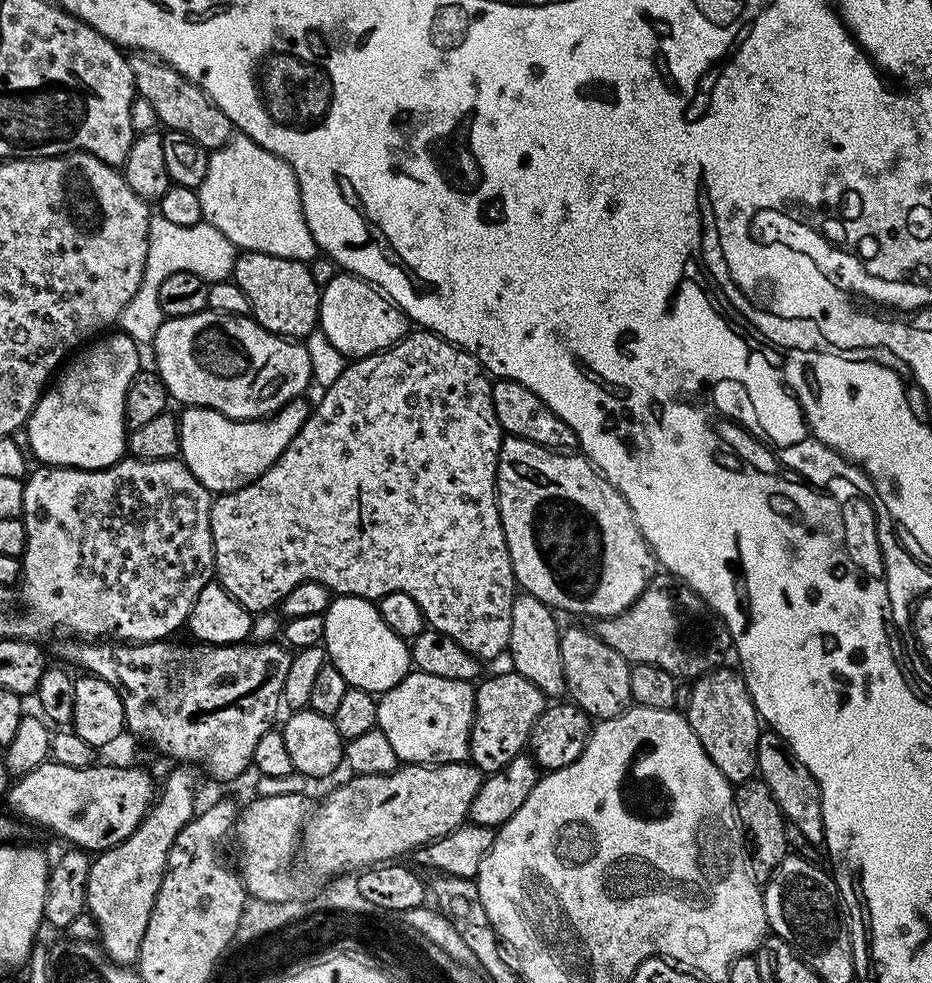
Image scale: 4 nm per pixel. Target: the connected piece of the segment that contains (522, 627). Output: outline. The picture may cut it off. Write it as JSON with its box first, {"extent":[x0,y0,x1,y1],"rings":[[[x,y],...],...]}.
{"extent":[507,595,567,698],"rings":[[[517,595],[510,610],[510,642],[507,655],[512,656],[511,667],[522,678],[530,678],[546,698],[560,698],[567,693],[566,678],[562,674],[561,625],[556,625],[557,613],[538,598]]]}

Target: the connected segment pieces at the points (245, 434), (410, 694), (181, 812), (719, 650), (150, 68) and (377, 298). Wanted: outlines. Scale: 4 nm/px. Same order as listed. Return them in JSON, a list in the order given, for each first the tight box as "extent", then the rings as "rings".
[{"extent":[179,398,310,494],"rings":[[[297,398],[273,416],[262,420],[231,420],[230,417],[209,408],[191,406],[179,413],[180,456],[184,465],[213,494],[236,492],[242,486],[254,482],[290,446],[290,442],[302,430],[310,411],[307,399]]]},{"extent":[376,671,476,764],"rings":[[[409,671],[377,699],[376,727],[386,734],[394,754],[404,764],[458,764],[468,760],[470,730],[476,709],[476,690],[469,681],[438,678]]]},{"extent":[86,766,198,966],"rings":[[[176,766],[176,769],[165,778],[159,789],[152,808],[146,818],[118,846],[106,848],[92,856],[90,874],[86,878],[86,911],[97,922],[100,936],[98,943],[107,956],[111,956],[117,964],[132,966],[139,961],[142,950],[142,938],[146,938],[146,926],[150,926],[150,914],[154,910],[154,902],[158,898],[158,890],[162,886],[162,878],[166,874],[168,855],[182,829],[192,821],[198,811],[196,805],[196,776],[188,766]]]},{"extent":[594,574,730,682],"rings":[[[671,574],[660,575],[653,575],[646,590],[642,590],[640,597],[629,608],[622,610],[622,614],[597,619],[594,631],[598,638],[602,638],[602,642],[606,642],[606,646],[618,650],[618,654],[622,654],[629,665],[662,666],[662,670],[666,670],[671,676],[694,682],[699,676],[705,676],[707,672],[712,672],[725,663],[724,655],[730,652],[728,628],[711,606],[684,580]]]},{"extent":[128,54,234,150],"rings":[[[147,54],[128,56],[128,65],[134,74],[136,91],[146,98],[150,106],[154,106],[154,114],[158,114],[160,124],[169,132],[190,134],[198,146],[215,150],[224,147],[234,135],[230,118],[222,114],[222,110],[194,82],[190,82],[178,70],[174,70],[163,60]]]},{"extent":[318,274,410,358],"rings":[[[337,274],[322,288],[318,328],[334,346],[338,346],[338,350],[342,350],[344,356],[359,358],[385,352],[394,346],[408,335],[410,321],[393,300],[389,300],[380,289],[373,288],[367,280],[351,274]]]}]

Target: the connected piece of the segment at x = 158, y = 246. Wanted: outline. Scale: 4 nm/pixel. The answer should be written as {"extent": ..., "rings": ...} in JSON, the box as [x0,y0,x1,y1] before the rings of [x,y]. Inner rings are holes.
{"extent":[119,214,237,343],"rings":[[[159,214],[153,215],[148,222],[146,270],[143,271],[142,286],[120,315],[119,329],[127,333],[136,343],[151,343],[166,319],[157,302],[158,289],[166,278],[170,278],[171,274],[188,272],[197,274],[208,283],[227,280],[231,277],[237,255],[236,246],[210,223],[201,222],[188,227],[177,226]]]}

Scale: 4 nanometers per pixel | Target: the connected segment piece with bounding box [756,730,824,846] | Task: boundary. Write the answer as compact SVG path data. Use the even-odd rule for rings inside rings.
M761 731L756 751L756 770L759 779L764 780L766 786L770 786L770 794L774 794L774 802L778 802L785 821L798 826L799 832L803 833L808 842L815 846L823 845L824 823L818 782L814 774L810 774L810 770L806 770L806 766L798 762L794 750L790 750L787 742L774 731Z

